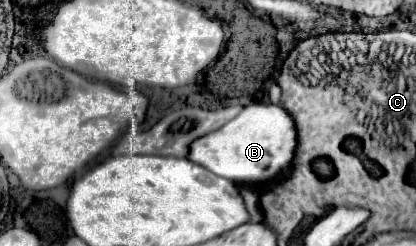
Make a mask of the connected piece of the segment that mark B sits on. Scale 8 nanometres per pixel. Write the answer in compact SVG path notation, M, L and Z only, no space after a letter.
M250 104L220 130L192 142L188 158L216 176L240 186L264 184L292 166L298 146L298 130L288 110L274 104Z

